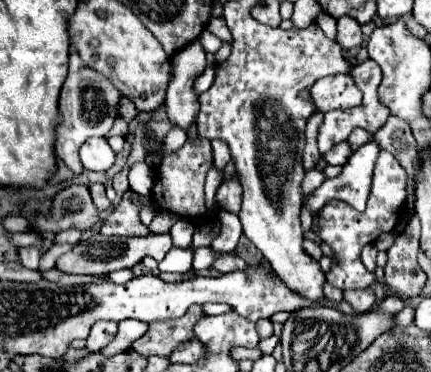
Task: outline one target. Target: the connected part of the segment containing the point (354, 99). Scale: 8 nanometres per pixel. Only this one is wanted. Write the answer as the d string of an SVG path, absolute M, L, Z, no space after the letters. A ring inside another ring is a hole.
M335 74L317 80L311 86L311 96L317 110L321 112L345 110L345 108L359 106L361 102L361 90L355 86L349 74Z

